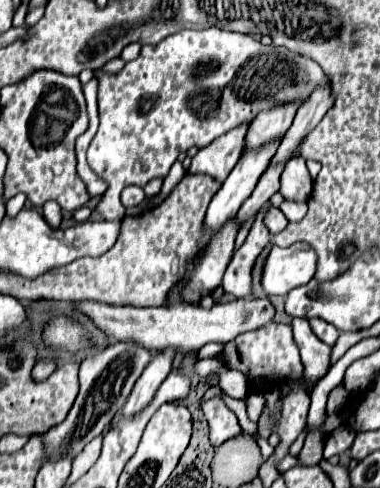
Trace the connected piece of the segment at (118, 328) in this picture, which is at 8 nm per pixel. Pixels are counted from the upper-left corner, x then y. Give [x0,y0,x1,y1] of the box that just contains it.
[81,297,275,355]

